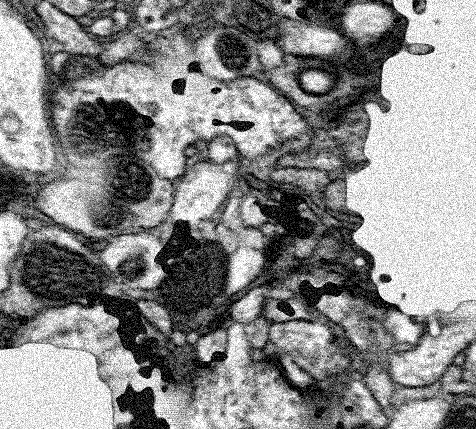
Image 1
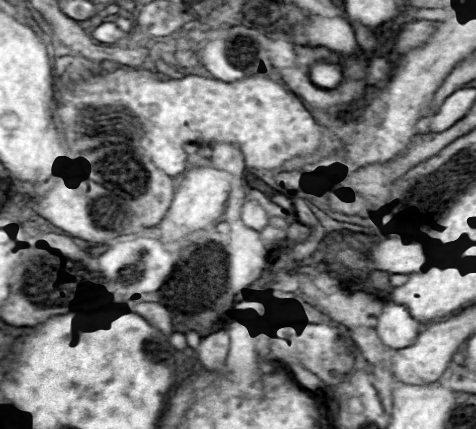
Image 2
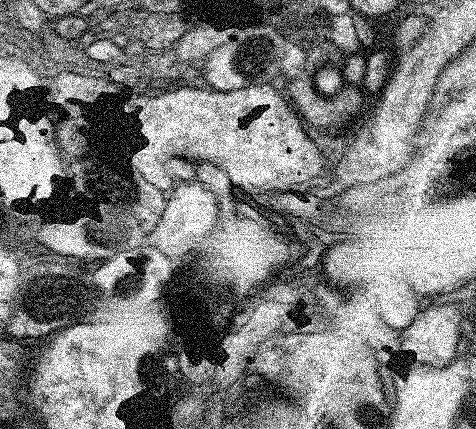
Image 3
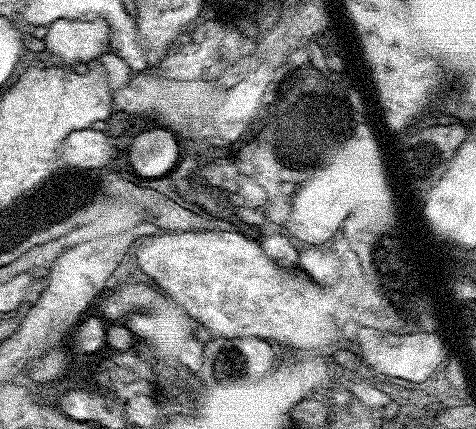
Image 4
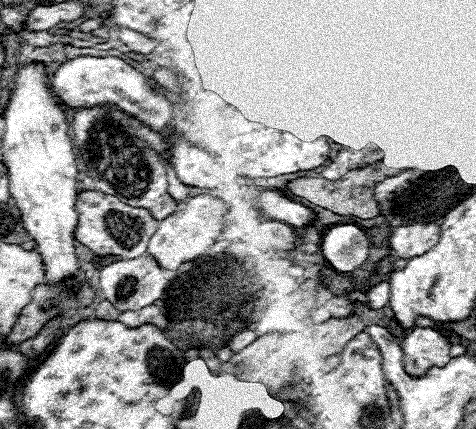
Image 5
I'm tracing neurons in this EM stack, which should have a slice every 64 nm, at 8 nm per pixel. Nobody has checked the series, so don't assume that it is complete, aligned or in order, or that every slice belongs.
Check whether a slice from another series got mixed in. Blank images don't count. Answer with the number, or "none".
none

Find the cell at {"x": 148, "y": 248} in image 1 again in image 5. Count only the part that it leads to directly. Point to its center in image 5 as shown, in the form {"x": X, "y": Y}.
{"x": 130, "y": 285}

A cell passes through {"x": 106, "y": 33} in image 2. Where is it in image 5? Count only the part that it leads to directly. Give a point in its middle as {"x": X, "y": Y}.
{"x": 138, "y": 42}

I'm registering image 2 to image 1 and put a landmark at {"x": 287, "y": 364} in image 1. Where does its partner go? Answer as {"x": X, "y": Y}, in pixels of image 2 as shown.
{"x": 295, "y": 366}

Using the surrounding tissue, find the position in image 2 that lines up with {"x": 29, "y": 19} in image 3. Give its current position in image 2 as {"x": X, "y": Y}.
{"x": 39, "y": 0}

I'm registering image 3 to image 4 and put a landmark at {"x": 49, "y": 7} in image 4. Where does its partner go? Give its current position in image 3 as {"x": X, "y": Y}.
{"x": 458, "y": 376}

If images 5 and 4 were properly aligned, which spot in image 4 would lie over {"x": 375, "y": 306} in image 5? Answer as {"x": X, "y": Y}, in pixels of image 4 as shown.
{"x": 131, "y": 87}

